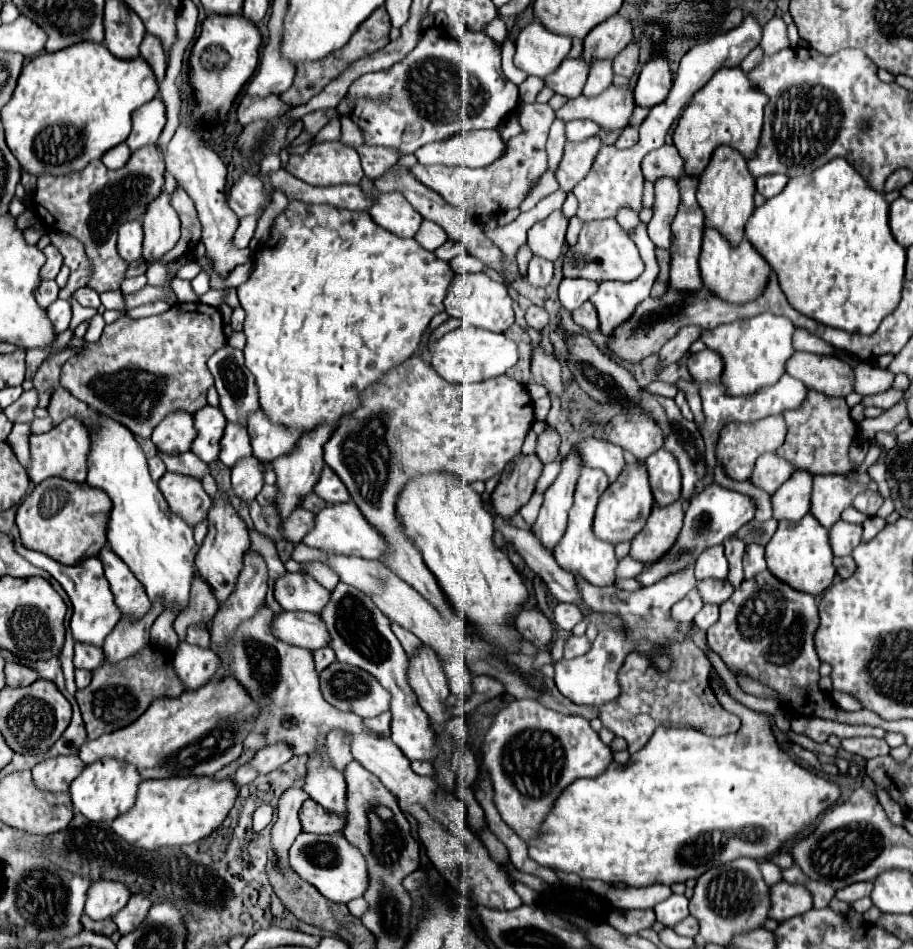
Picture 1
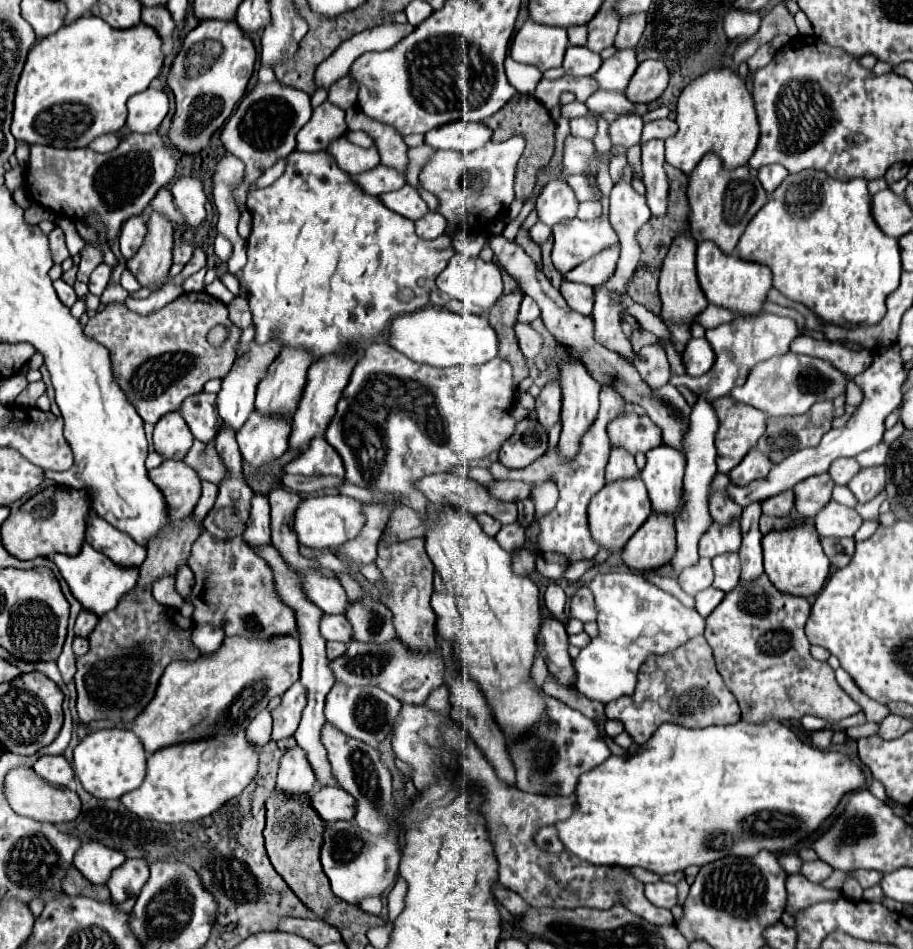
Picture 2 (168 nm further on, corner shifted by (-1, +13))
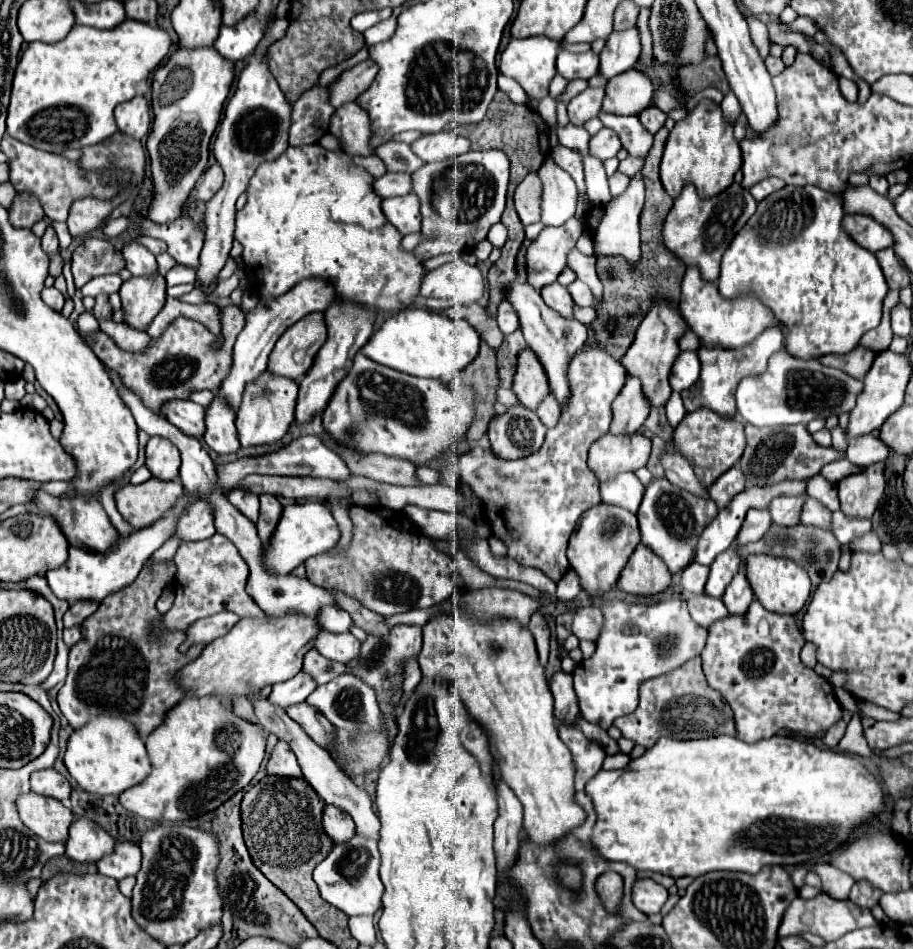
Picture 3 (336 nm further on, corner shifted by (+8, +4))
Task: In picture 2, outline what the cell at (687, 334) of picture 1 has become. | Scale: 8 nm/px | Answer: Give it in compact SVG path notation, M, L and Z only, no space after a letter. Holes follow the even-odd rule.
M659 343L643 347L635 355L633 363L639 369L639 375L643 377L643 381L647 381L647 385L651 385L651 389L659 389L659 385L669 383L671 367L669 367L665 349Z

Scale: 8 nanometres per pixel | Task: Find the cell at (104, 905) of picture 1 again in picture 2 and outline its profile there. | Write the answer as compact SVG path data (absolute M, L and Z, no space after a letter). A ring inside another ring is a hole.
M85 841L75 853L75 867L91 881L91 883L107 883L111 871L123 865L125 855L115 849L107 849L99 845L99 841Z

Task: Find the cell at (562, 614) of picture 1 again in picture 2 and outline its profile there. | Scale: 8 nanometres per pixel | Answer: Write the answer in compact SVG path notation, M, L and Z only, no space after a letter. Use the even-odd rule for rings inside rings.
M581 587L573 599L571 599L571 617L579 619L583 623L595 621L597 613L595 613L595 599L591 597L591 591L587 587Z

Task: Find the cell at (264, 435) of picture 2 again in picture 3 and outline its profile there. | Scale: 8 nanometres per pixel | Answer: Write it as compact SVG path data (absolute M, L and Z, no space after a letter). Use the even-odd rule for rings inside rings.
M262 374L250 390L246 390L246 398L236 412L236 430L242 448L250 446L266 446L282 440L294 422L294 406L298 396L298 384L290 382L290 378L270 378L270 374Z

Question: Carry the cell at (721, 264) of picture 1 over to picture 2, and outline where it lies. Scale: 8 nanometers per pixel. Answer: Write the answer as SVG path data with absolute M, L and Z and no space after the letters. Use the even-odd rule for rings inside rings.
M703 241L703 243L697 245L695 265L697 265L699 287L703 289L703 295L707 297L709 303L713 303L717 307L723 307L723 309L729 309L731 313L741 315L741 317L751 317L751 315L765 313L763 305L765 305L767 293L771 289L771 271L765 265L741 261L737 257L737 253L725 255L711 241Z

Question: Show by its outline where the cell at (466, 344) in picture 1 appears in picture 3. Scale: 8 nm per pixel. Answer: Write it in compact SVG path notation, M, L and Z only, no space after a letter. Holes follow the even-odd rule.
M406 308L390 316L382 328L374 332L362 348L362 354L378 364L412 376L450 380L478 356L478 346L480 334L466 320L450 320L446 314L426 308Z

